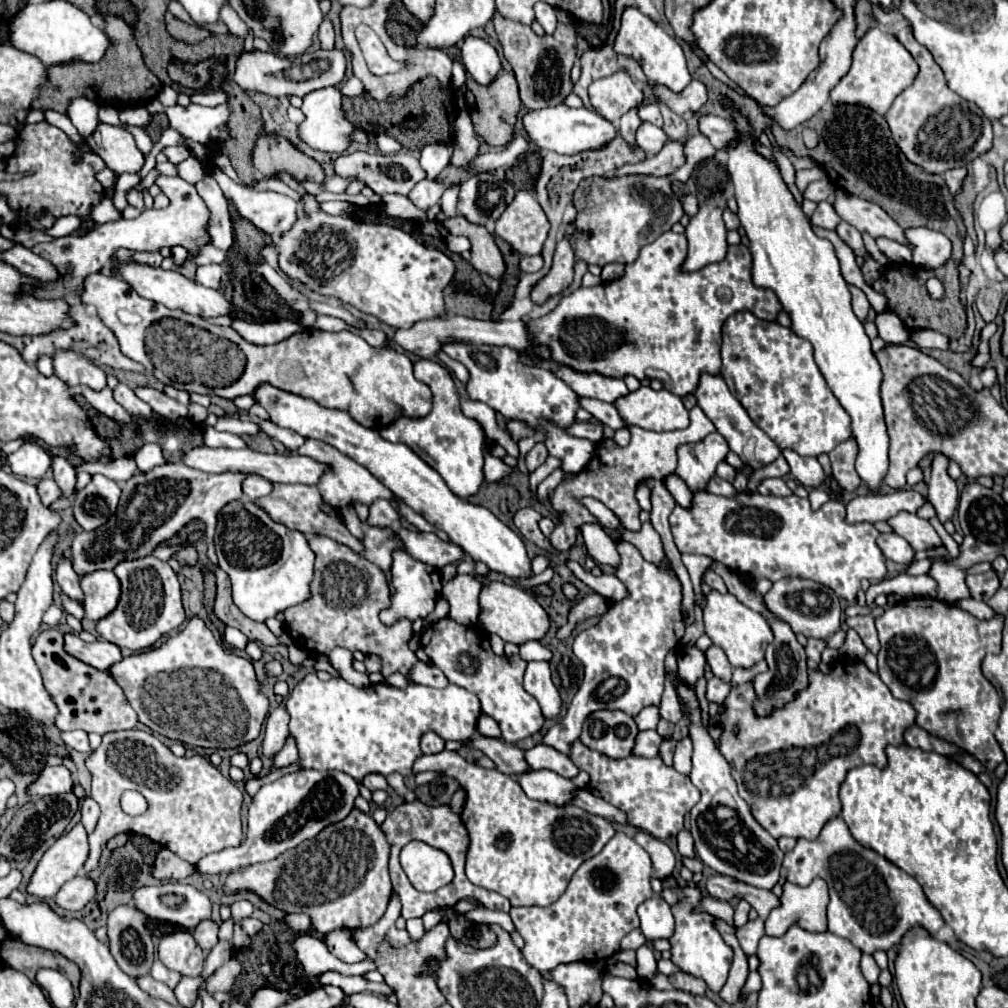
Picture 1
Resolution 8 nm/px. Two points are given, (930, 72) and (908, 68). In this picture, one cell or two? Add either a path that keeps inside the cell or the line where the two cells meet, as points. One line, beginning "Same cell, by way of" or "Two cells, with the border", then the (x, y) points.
Two cells, with the border (885, 116), (890, 110), (894, 99), (914, 82), (919, 73), (918, 62), (896, 37)

